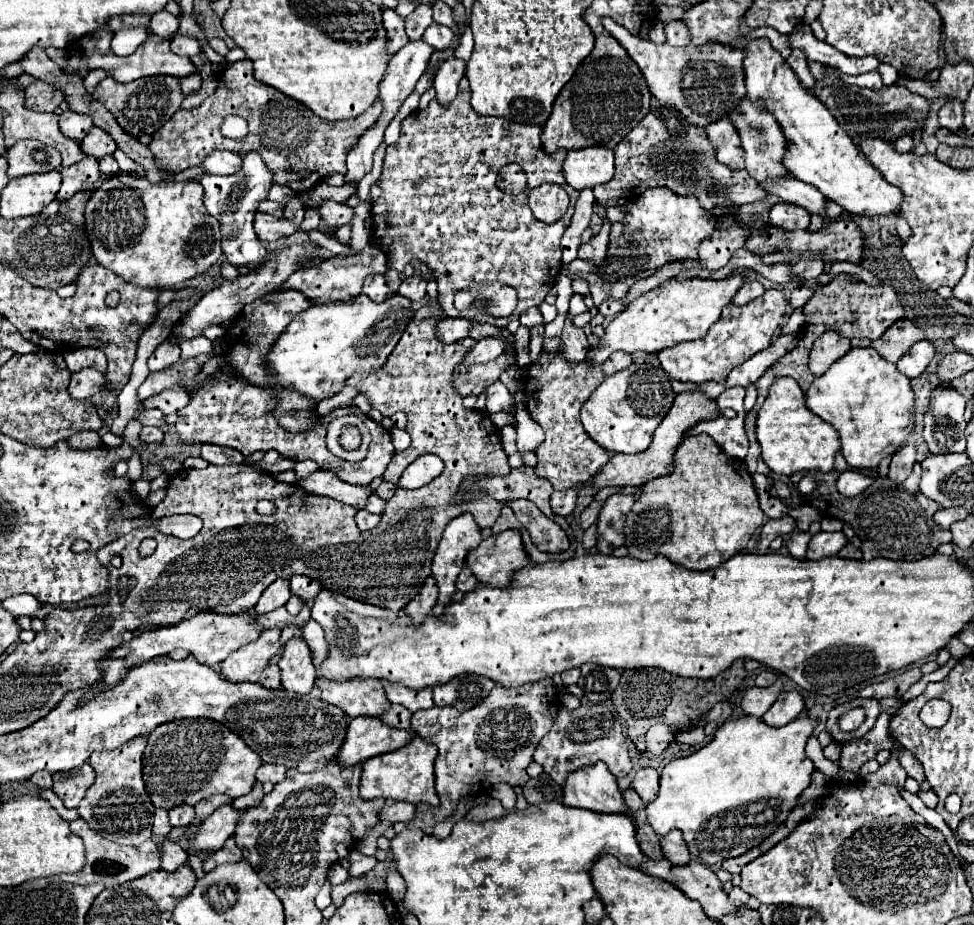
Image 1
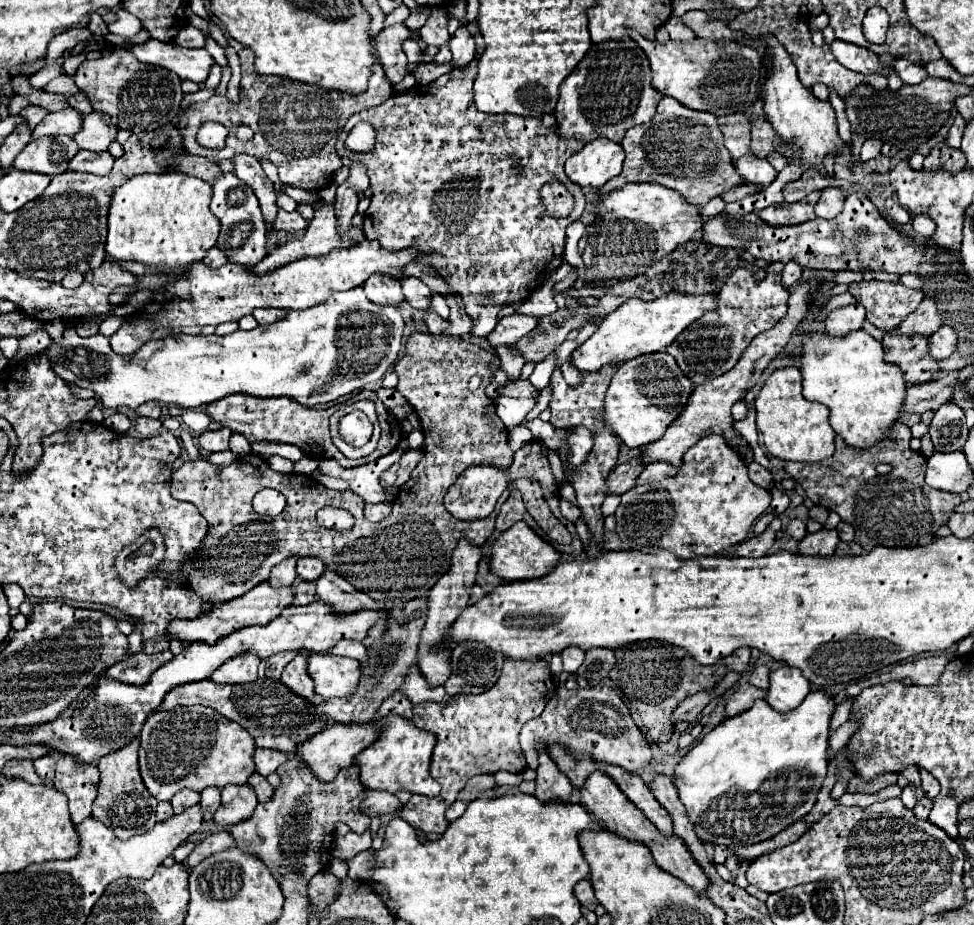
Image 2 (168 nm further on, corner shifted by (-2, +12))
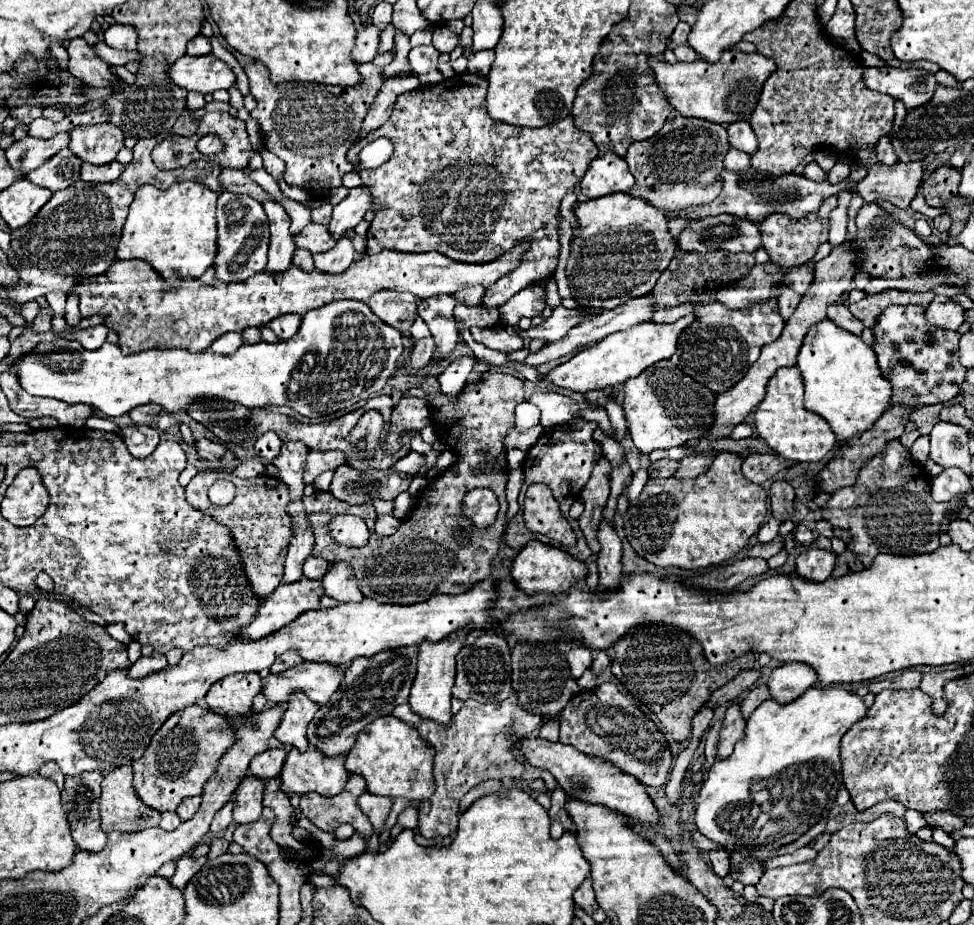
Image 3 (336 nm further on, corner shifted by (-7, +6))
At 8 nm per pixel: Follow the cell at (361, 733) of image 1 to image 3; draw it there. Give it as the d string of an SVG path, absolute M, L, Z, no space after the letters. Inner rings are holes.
M290 749L280 773L280 789L286 795L314 791L322 797L332 797L344 789L346 779L344 755L326 757L316 749L308 749L306 753Z

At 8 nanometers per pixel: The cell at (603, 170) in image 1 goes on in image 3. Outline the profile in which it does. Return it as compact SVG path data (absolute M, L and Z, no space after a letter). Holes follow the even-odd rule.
M616 153L596 157L586 175L580 181L580 191L586 199L598 199L612 193L628 193L634 185L634 177L628 163Z

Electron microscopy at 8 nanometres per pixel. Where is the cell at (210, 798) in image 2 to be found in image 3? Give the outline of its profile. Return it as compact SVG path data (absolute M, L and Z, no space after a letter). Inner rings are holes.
M226 803L226 805L216 813L216 817L214 817L212 825L210 825L210 831L212 831L214 835L218 835L218 833L222 833L222 831L230 825L230 821L232 821L232 803Z

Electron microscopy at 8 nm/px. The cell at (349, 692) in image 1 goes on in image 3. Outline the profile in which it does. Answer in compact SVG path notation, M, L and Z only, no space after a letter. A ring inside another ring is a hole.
M304 661L280 675L268 675L262 679L262 695L268 705L286 703L288 697L296 691L304 691L306 697L318 705L324 705L332 693L340 687L344 671L332 665L320 665Z

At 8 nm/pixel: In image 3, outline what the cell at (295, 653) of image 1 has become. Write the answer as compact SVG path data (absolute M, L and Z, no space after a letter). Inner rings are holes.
M298 691L298 693L290 695L290 701L286 703L284 719L282 719L280 727L276 729L274 737L282 745L290 745L290 747L296 747L298 751L306 751L308 749L306 727L312 721L316 711L318 711L318 705L312 703L304 693Z

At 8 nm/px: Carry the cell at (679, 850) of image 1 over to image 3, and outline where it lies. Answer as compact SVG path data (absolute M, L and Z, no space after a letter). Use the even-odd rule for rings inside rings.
M540 737L518 739L516 745L522 751L522 759L528 765L532 765L536 769L550 771L566 793L572 793L574 797L588 801L588 803L600 803L608 809L614 809L626 817L640 821L644 825L654 823L658 819L658 811L656 811L652 799L646 795L644 785L640 781L636 781L632 775L618 771L610 763L596 759L596 757L584 757L584 753L578 753L572 745L550 743L550 741L544 741Z

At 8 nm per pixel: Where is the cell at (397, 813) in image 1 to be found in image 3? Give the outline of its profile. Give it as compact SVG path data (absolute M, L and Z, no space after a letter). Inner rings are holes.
M362 793L358 797L358 807L366 813L370 823L374 825L374 831L380 831L390 809L392 809L392 799L378 797L378 795L372 795L372 793Z

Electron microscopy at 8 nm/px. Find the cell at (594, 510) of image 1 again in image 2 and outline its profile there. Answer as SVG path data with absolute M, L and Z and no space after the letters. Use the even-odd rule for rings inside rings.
M635 457L627 463L617 465L605 483L607 495L623 495L625 491L629 491L633 487L635 475L639 475L641 471L643 471L643 465L639 465Z

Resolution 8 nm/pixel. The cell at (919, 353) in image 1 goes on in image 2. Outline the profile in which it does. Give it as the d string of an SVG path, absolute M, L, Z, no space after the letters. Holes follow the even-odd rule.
M943 325L939 331L935 331L933 335L927 337L927 345L929 345L929 355L935 361L943 361L943 359L947 359L955 351L957 333L951 327Z

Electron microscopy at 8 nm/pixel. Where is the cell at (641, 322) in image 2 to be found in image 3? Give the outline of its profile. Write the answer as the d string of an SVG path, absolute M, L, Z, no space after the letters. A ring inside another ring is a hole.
M686 315L672 325L656 325L656 323L648 321L648 323L634 325L630 329L622 331L622 333L608 335L600 343L588 347L586 351L582 349L570 361L566 361L566 363L554 367L550 373L542 375L542 379L556 385L556 387L576 391L576 393L582 393L582 395L588 393L588 391L622 385L630 377L640 375L644 369L648 369L656 361L670 359L676 353L676 341L678 341L682 329L686 325L690 325L692 321L696 321L692 315Z

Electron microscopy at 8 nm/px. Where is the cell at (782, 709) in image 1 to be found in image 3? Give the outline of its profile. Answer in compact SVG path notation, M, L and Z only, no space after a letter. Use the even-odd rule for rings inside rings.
M784 663L768 677L768 689L774 701L790 703L816 683L816 671L806 663Z

